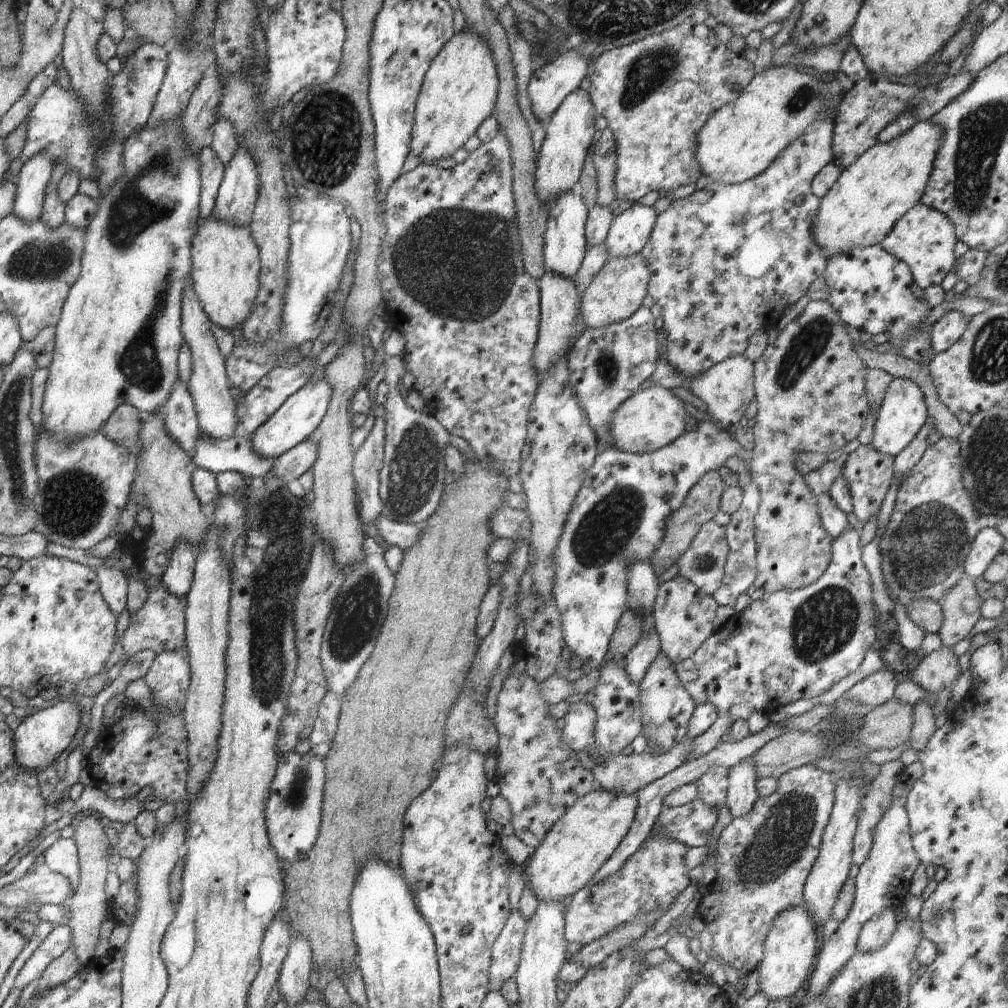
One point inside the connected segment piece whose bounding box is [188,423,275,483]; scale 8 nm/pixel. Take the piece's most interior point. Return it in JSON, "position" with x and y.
{"position":[236,455]}

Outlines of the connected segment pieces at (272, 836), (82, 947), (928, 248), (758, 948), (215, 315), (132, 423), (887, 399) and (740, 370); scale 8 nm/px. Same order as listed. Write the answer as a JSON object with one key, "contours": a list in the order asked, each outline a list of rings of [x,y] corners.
{"contours":[[[[295,751],[279,756],[265,810],[267,833],[278,858],[295,863],[314,846],[322,822],[324,784],[326,772],[322,757],[312,752],[298,754]]],[[[77,816],[74,823],[74,836],[79,854],[79,885],[76,892],[69,898],[69,924],[73,936],[73,949],[75,950],[77,960],[82,966],[94,958],[94,948],[99,939],[99,930],[102,921],[105,920],[107,902],[110,899],[104,891],[104,884],[108,878],[108,872],[111,869],[108,858],[108,848],[110,844],[104,826],[100,820],[92,817]]],[[[918,203],[896,222],[879,245],[889,255],[908,265],[914,282],[925,290],[933,284],[940,285],[949,270],[955,266],[957,258],[954,257],[954,248],[957,241],[954,225],[945,214]]],[[[810,764],[795,768],[777,779],[776,792],[759,797],[750,813],[734,819],[723,829],[718,840],[718,854],[713,859],[716,880],[708,888],[702,889],[698,913],[712,933],[712,948],[716,956],[708,956],[701,972],[719,987],[727,982],[724,972],[726,964],[738,969],[742,976],[758,968],[773,920],[782,911],[803,904],[804,885],[818,858],[821,838],[831,817],[836,785],[828,771]]],[[[212,214],[200,222],[191,244],[193,289],[212,324],[221,329],[242,328],[253,311],[259,289],[259,250],[250,227],[222,223]]],[[[130,403],[121,404],[116,407],[116,410],[114,410],[100,430],[112,442],[127,448],[136,456],[141,452],[139,432],[143,426],[143,421],[138,417],[138,411]]],[[[893,378],[877,414],[872,444],[876,450],[895,458],[914,440],[928,416],[925,396],[920,387],[910,379]]],[[[660,355],[656,370],[649,378],[654,387],[664,387],[671,389],[674,387],[684,387],[692,391],[706,404],[708,414],[712,416],[717,424],[728,434],[733,434],[745,423],[744,412],[750,406],[754,398],[754,363],[744,355],[736,355],[726,359],[724,362],[716,363],[710,370],[701,372],[695,377],[685,377],[676,372],[668,361]]]]}

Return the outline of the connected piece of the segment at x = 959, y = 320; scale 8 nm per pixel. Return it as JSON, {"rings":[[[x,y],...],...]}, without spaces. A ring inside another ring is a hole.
{"rings":[[[950,310],[941,316],[931,326],[931,341],[933,349],[937,353],[948,350],[957,340],[960,340],[962,334],[968,326],[968,319],[959,311]]]}

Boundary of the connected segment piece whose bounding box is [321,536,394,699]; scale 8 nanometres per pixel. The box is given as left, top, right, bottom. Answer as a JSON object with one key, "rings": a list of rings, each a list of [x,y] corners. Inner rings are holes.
{"rings":[[[373,536],[362,542],[365,557],[353,567],[352,572],[343,580],[335,605],[327,620],[321,644],[321,667],[325,674],[327,690],[341,699],[352,682],[358,678],[360,668],[370,658],[380,628],[382,616],[386,618],[388,598],[394,590],[394,576],[384,560],[384,549]]]}

